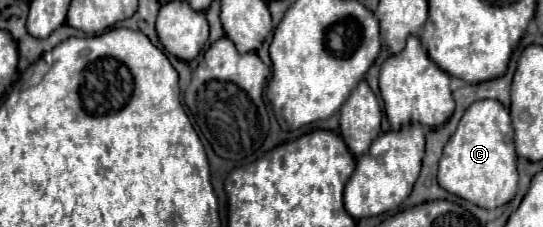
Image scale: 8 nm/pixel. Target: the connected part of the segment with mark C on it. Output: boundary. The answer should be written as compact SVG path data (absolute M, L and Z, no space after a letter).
M480 100L468 106L458 130L444 146L438 170L438 184L480 208L508 204L518 190L518 170L514 152L514 128L508 110L498 100Z

